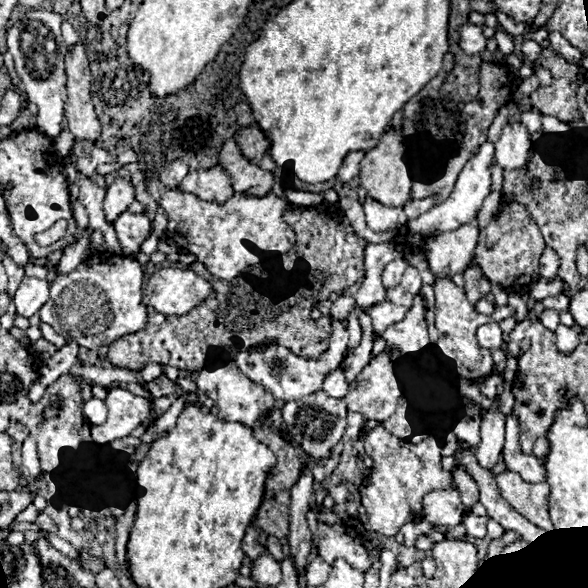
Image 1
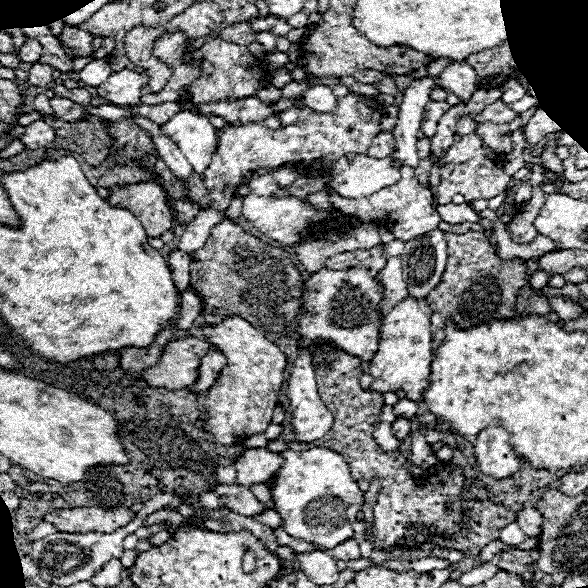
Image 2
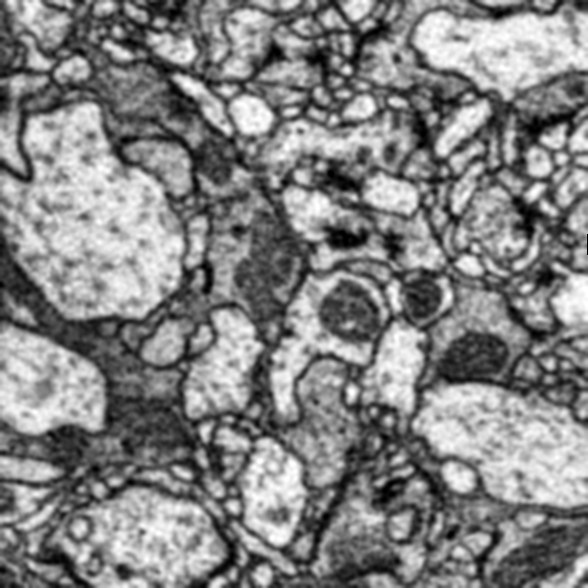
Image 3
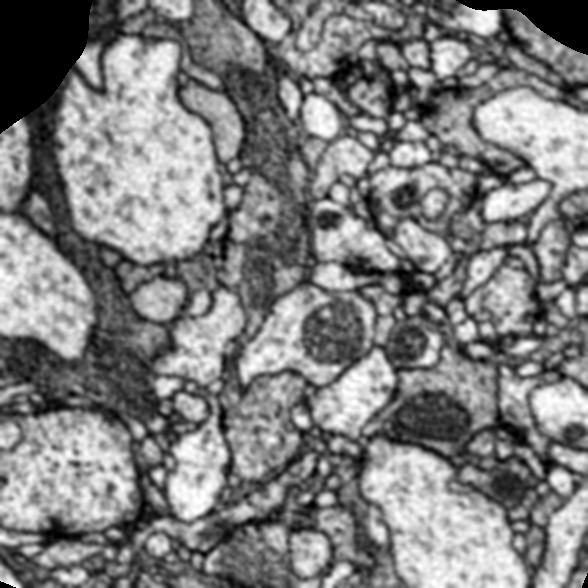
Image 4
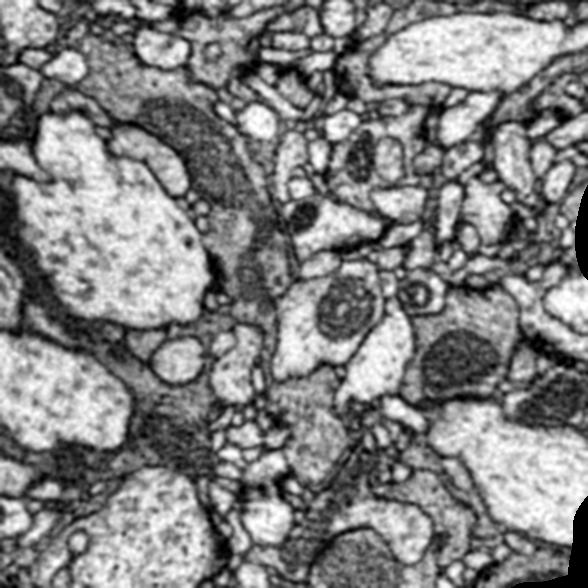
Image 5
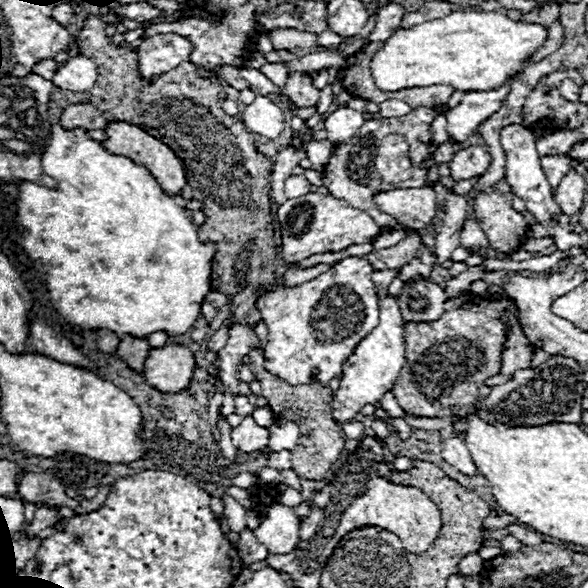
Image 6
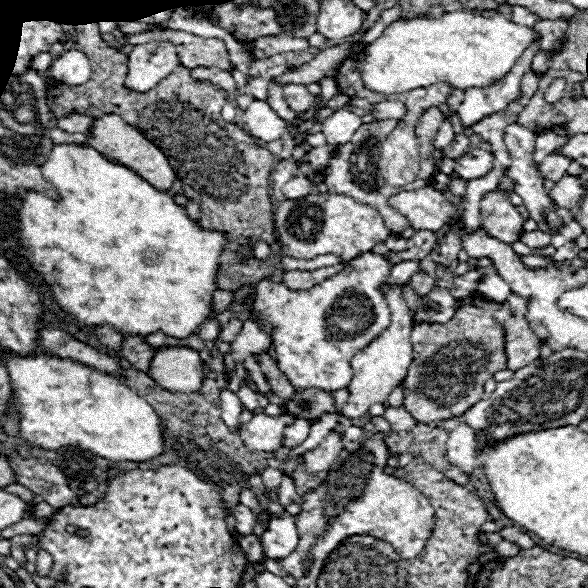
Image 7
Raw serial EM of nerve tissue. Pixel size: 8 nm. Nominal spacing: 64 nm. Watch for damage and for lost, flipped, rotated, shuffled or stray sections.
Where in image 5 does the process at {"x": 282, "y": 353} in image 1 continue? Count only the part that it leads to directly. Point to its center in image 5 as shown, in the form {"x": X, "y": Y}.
{"x": 390, "y": 284}

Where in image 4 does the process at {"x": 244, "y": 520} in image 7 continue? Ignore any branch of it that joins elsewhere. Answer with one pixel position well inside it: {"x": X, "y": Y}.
{"x": 151, "y": 452}

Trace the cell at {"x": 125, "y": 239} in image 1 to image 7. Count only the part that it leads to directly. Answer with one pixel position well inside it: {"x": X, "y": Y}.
{"x": 265, "y": 434}

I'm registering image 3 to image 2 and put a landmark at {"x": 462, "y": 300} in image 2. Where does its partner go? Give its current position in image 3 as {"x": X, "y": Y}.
{"x": 460, "y": 348}

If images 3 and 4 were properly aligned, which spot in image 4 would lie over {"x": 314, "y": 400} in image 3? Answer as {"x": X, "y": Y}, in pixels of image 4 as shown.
{"x": 267, "y": 399}

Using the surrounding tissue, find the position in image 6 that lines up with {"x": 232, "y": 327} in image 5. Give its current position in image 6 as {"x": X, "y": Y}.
{"x": 222, "y": 326}

